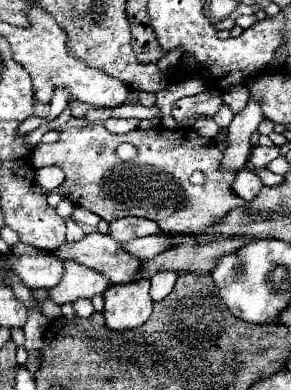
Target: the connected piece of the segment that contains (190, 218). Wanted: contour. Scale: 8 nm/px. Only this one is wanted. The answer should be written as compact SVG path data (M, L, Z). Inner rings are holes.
M90 124L82 128L66 128L60 132L60 140L56 144L38 144L32 154L32 164L36 168L44 166L60 166L66 174L66 180L62 184L64 196L70 198L76 206L88 208L90 212L102 216L106 222L112 222L122 216L142 216L158 222L160 230L164 232L180 232L180 236L192 236L196 232L204 232L208 224L222 220L232 208L244 208L248 204L244 198L236 196L232 192L232 182L238 172L220 168L222 154L216 148L214 140L202 138L192 128L150 128L142 130L136 128L126 134L112 134L102 124ZM124 142L130 142L138 148L138 158L132 162L122 162L116 156L116 148ZM194 170L202 170L206 174L206 182L196 186L190 182L190 176Z

